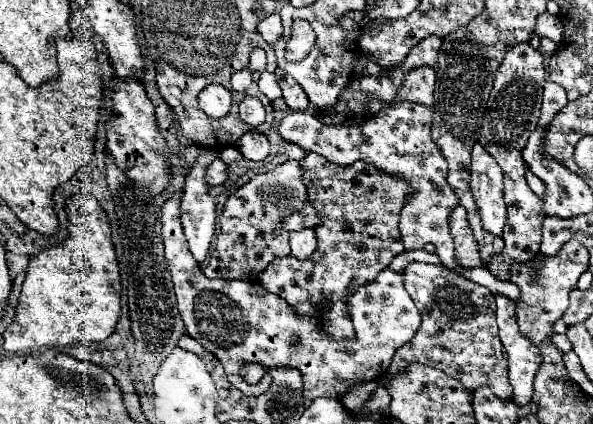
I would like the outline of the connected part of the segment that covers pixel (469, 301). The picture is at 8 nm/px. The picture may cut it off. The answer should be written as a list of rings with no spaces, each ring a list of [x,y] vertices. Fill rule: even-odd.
[[[416,261],[406,265],[402,277],[406,291],[422,315],[422,325],[414,339],[396,351],[388,373],[402,371],[408,363],[418,361],[452,375],[470,391],[488,385],[496,397],[510,399],[512,385],[508,379],[508,361],[498,339],[496,305],[490,289],[472,283],[446,267]]]

